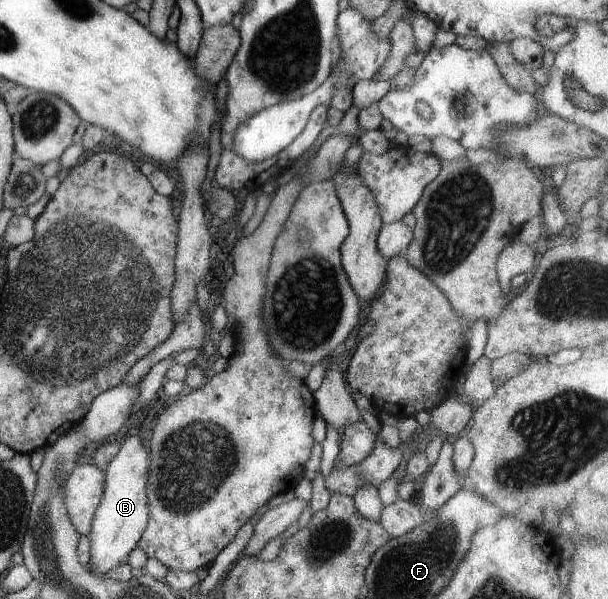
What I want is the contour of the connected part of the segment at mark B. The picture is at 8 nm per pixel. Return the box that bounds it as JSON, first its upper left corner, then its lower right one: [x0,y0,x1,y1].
[89,436,149,573]

